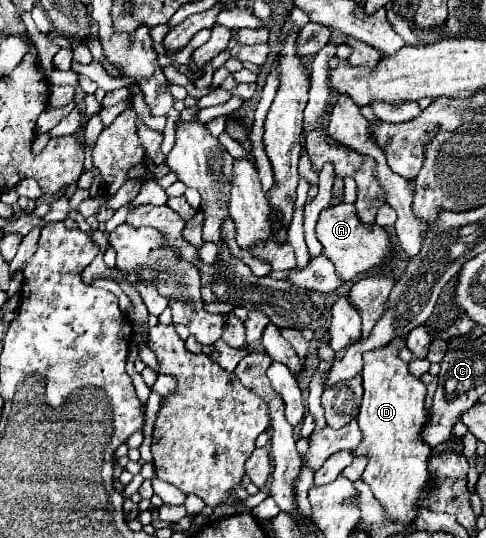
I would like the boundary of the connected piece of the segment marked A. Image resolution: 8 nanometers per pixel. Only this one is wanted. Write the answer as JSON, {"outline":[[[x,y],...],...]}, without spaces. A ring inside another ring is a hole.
{"outline":[[[340,203],[324,209],[316,225],[316,237],[324,247],[324,255],[336,265],[336,271],[340,277],[344,277],[344,281],[356,279],[358,275],[380,267],[392,251],[388,233],[376,223],[364,223],[356,213],[354,203]]]}

